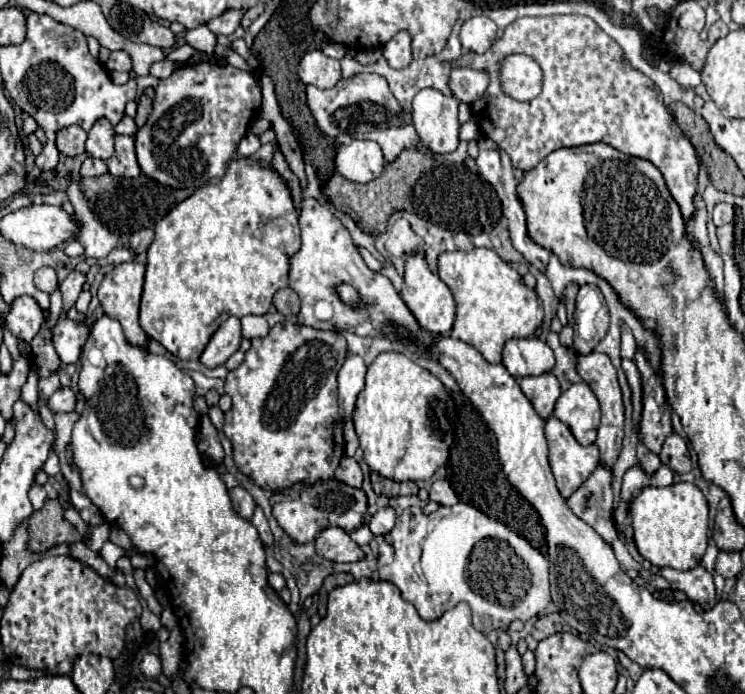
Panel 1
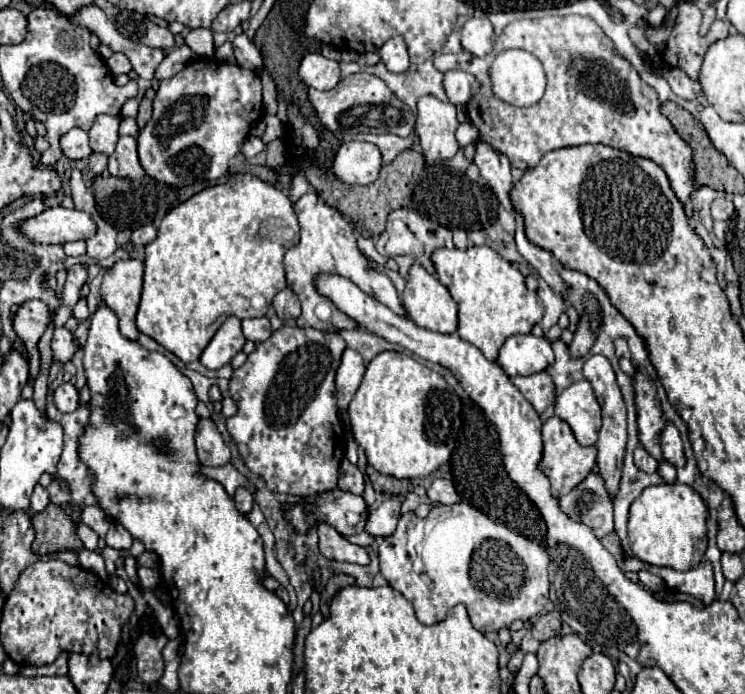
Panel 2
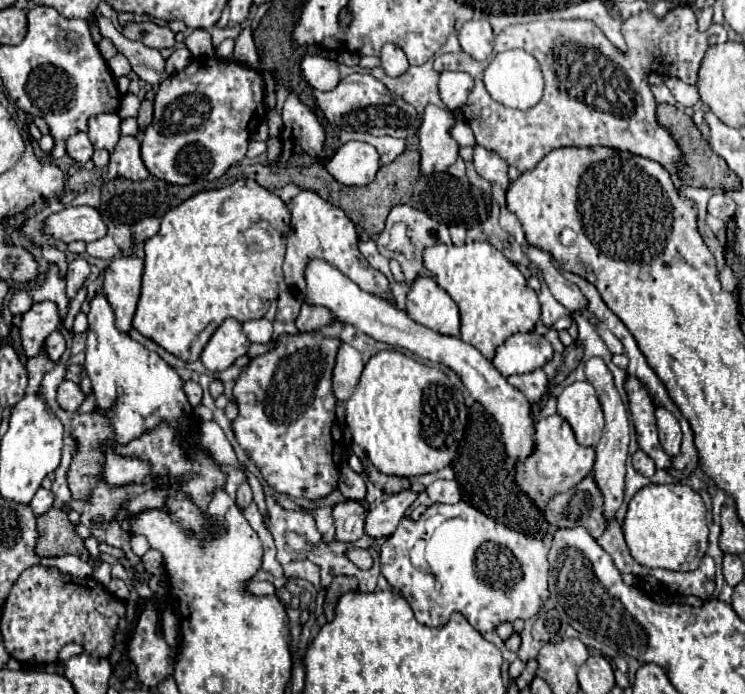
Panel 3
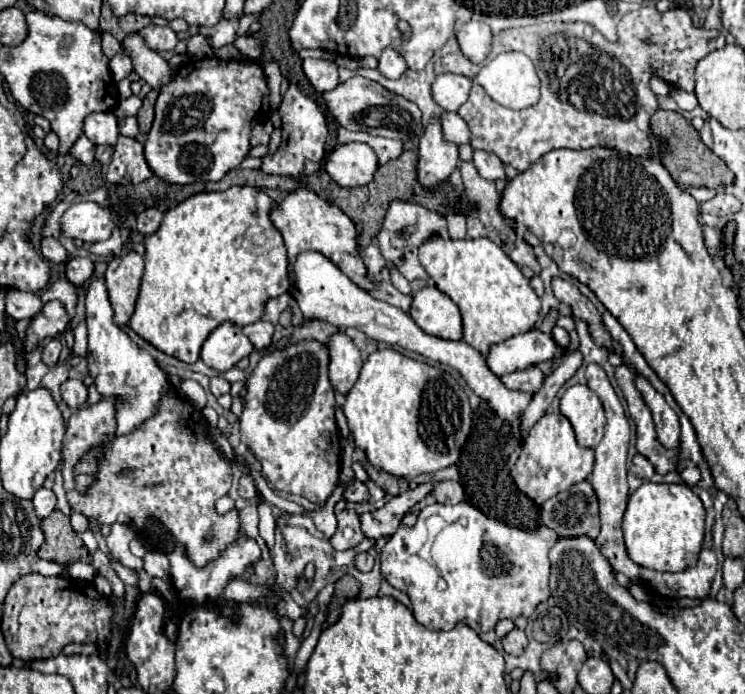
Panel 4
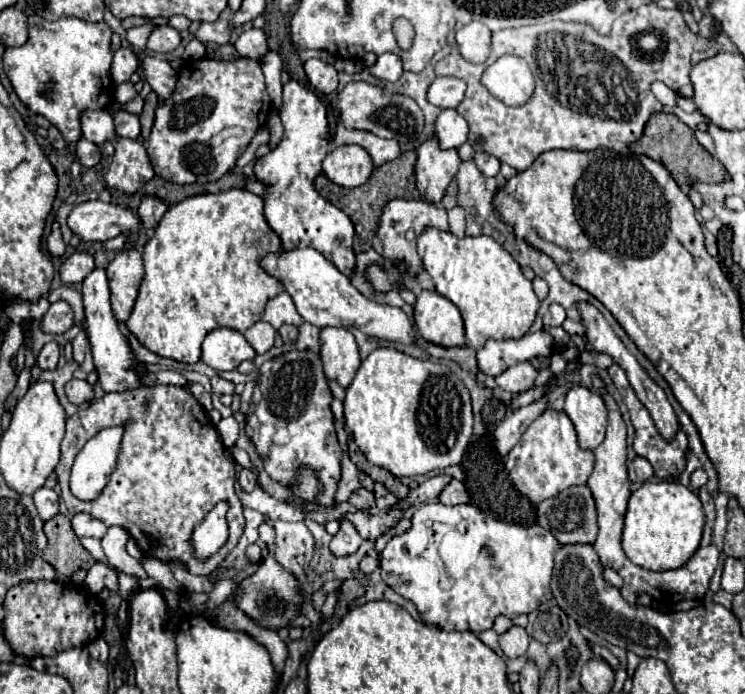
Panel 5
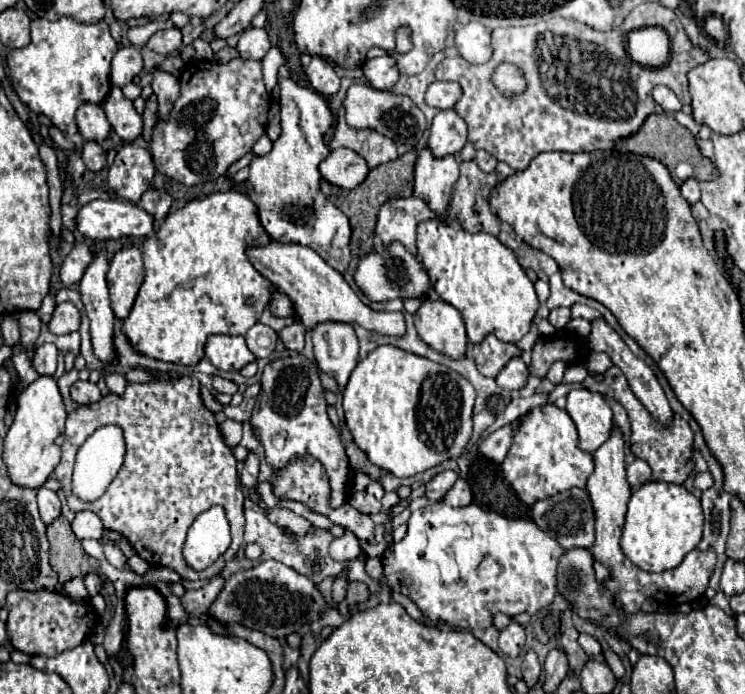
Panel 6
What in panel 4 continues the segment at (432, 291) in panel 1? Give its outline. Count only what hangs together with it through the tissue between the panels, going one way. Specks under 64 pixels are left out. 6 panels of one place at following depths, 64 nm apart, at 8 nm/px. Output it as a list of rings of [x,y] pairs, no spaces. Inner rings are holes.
[[[424,286],[412,294],[412,320],[432,336],[446,340],[462,338],[462,318],[458,306],[436,286]]]

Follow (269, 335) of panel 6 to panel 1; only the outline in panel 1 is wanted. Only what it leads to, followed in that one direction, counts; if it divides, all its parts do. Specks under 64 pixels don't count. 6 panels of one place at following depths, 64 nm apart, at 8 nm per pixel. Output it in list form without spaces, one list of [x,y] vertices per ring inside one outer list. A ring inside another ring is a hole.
[[[244,316],[242,318],[242,336],[248,340],[266,336],[268,330],[270,330],[270,326],[264,316]]]

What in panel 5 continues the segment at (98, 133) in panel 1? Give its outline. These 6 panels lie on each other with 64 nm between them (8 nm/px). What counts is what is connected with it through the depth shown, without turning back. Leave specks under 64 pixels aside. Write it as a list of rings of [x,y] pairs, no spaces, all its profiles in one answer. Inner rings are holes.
[[[88,110],[82,116],[82,136],[94,144],[112,142],[116,138],[114,120],[108,110]]]

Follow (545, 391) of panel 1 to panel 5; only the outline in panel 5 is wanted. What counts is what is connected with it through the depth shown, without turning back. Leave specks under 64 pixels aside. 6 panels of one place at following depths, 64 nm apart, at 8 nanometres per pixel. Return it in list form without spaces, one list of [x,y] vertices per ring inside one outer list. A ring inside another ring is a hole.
[[[522,362],[522,364],[508,368],[500,376],[496,376],[496,384],[506,392],[518,394],[518,392],[530,390],[534,386],[536,376],[538,376],[538,370],[530,362]]]

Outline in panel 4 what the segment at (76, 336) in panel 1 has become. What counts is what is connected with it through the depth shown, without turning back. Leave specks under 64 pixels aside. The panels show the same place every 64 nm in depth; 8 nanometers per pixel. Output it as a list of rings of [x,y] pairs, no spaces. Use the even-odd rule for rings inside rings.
[[[52,338],[46,346],[44,346],[44,354],[42,354],[42,360],[52,366],[58,362],[58,356],[60,356],[60,350],[62,350],[62,342],[58,338]]]

